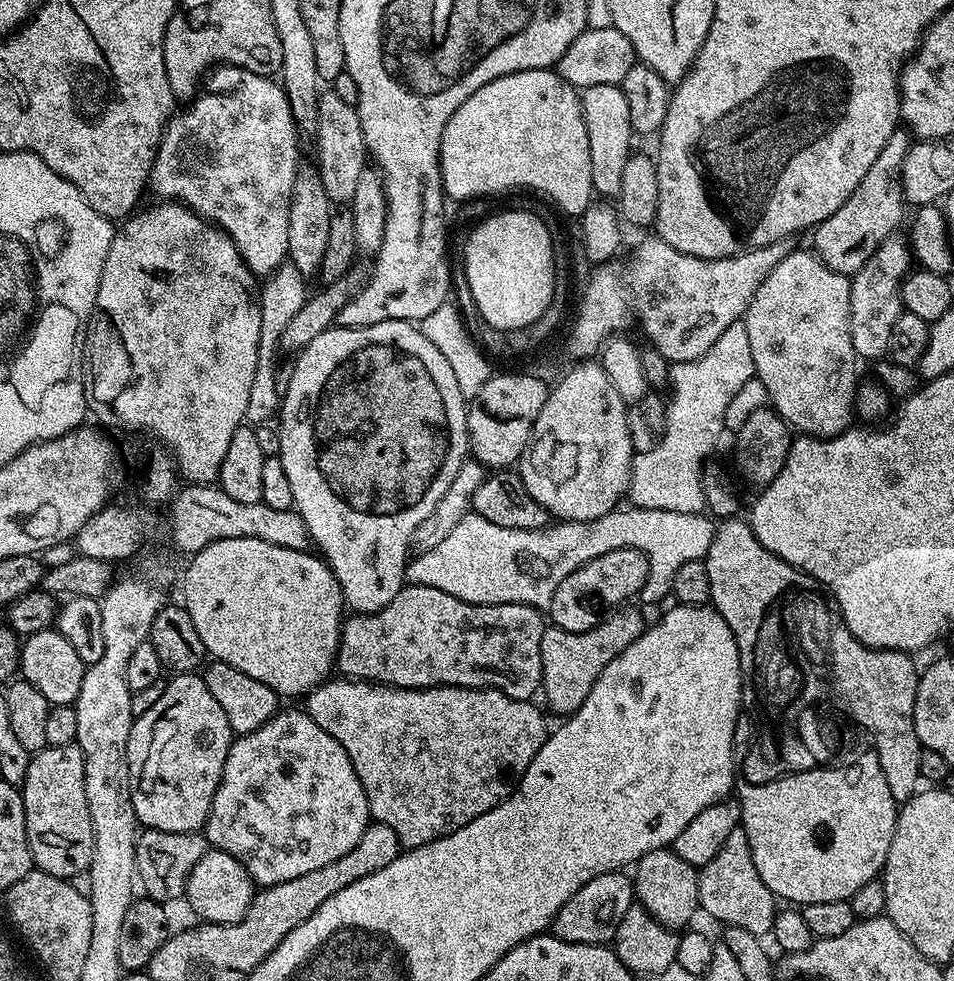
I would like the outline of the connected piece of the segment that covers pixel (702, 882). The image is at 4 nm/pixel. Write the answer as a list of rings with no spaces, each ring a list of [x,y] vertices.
[[[742,826],[730,830],[730,835],[726,842],[722,842],[718,854],[714,854],[714,858],[710,858],[710,862],[699,869],[698,898],[703,915],[705,912],[706,915],[721,920],[721,925],[748,930],[750,934],[761,938],[771,933],[778,911],[778,900],[766,886],[766,882],[762,882],[758,866],[754,866],[750,842]]]

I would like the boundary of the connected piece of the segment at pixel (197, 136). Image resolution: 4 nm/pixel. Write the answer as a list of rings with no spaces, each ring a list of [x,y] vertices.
[[[249,75],[244,78],[235,91],[227,94],[205,94],[206,96],[193,99],[188,108],[180,117],[177,115],[164,129],[164,135],[160,146],[156,150],[157,160],[256,160],[256,168],[160,168],[156,161],[152,163],[150,173],[151,187],[156,187],[156,192],[160,196],[170,196],[173,201],[179,202],[192,209],[193,212],[201,217],[207,218],[213,225],[219,226],[223,231],[232,237],[233,244],[236,245],[236,251],[247,264],[249,272],[257,277],[267,277],[275,273],[277,269],[285,263],[288,256],[288,205],[292,203],[292,187],[296,184],[298,167],[296,168],[296,136],[298,137],[298,128],[292,119],[292,111],[288,105],[288,98],[284,94],[284,89],[279,83],[267,80],[264,76]]]

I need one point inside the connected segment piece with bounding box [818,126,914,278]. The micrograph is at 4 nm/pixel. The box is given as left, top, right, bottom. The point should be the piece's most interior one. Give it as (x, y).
(854, 233)

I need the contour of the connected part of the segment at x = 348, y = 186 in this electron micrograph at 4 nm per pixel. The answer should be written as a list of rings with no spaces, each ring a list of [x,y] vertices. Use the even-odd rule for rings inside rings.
[[[334,90],[321,91],[316,102],[316,164],[318,175],[329,201],[351,202],[359,179],[366,171],[364,131],[353,105],[342,102]]]

